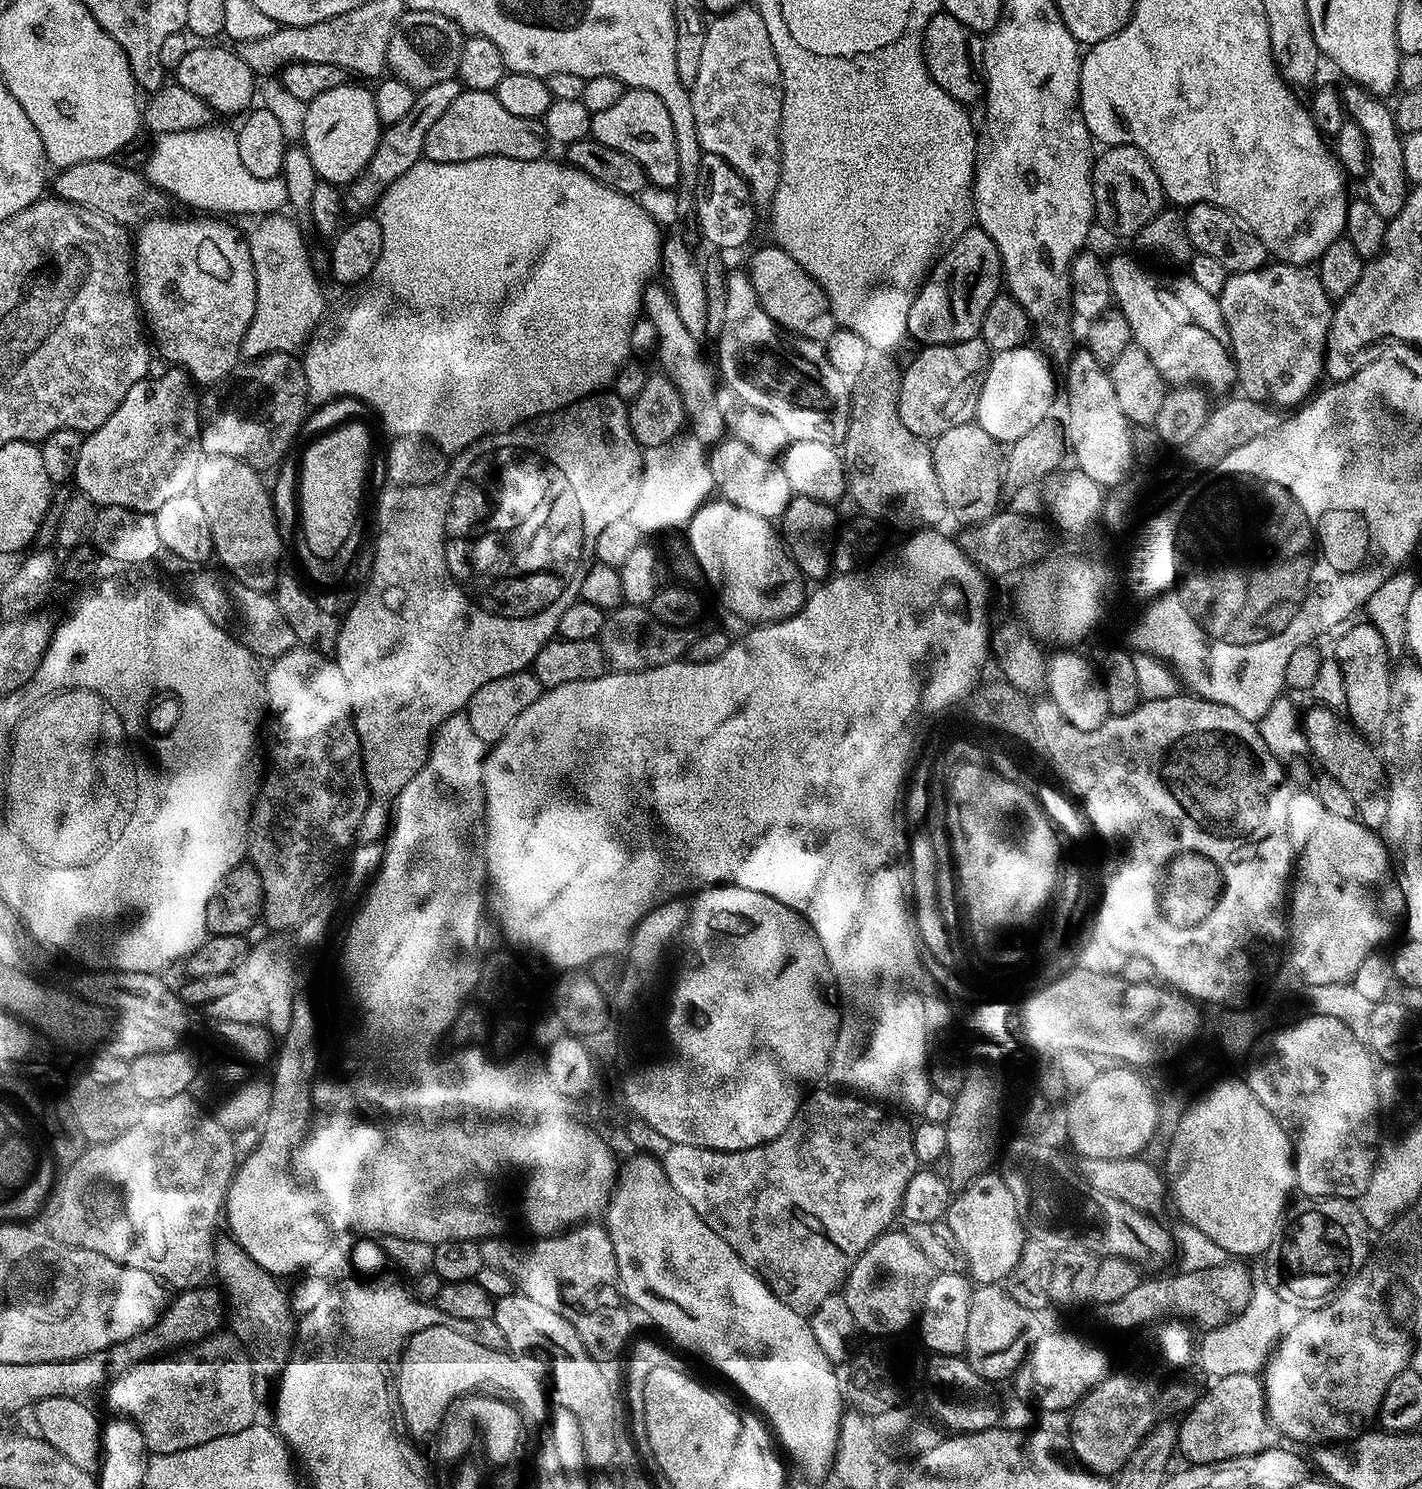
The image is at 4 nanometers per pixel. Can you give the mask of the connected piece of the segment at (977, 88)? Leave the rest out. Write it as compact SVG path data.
M943 10L930 18L924 31L924 61L928 73L960 104L971 106L979 104L986 96L986 77L982 71L982 52L979 47L972 48L974 34L958 18Z

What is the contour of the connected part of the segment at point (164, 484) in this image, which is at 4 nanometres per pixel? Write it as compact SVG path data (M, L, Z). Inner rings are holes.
M175 366L169 367L161 376L153 375L130 386L130 394L122 398L118 410L114 410L98 430L84 436L82 450L78 450L75 487L97 506L126 506L130 510L153 514L168 499L178 498L189 491L202 452L198 396L192 393L192 388L194 384L188 373Z

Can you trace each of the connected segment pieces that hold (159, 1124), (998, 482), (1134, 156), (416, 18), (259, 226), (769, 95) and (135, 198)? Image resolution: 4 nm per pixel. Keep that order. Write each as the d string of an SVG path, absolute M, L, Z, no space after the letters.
M185 1094L178 1098L162 1098L162 1102L154 1102L153 1104L144 1104L140 1110L140 1117L134 1122L134 1126L130 1126L122 1134L118 1134L113 1140L108 1140L104 1144L92 1144L91 1146L85 1147L84 1153L79 1156L72 1164L67 1165L63 1169L64 1173L59 1173L58 1179L53 1183L52 1192L48 1196L48 1202L44 1205L44 1211L42 1213L42 1221L44 1220L43 1227L46 1229L49 1236L53 1236L58 1242L62 1242L66 1246L74 1246L75 1248L81 1248L82 1250L94 1250L98 1254L102 1254L106 1258L110 1258L110 1262L118 1262L122 1266L134 1266L134 1270L146 1270L150 1274L157 1276L165 1285L171 1286L173 1284L176 1290L191 1290L204 1285L207 1285L214 1276L214 1265L216 1263L216 1252L214 1239L212 1240L212 1231L216 1228L216 1216L221 1215L224 1207L224 1201L228 1198L228 1188L232 1184L232 1176L237 1170L238 1161L234 1154L234 1142L232 1141L233 1133L226 1127L219 1124L216 1121L215 1115L211 1111L208 1112L199 1104L198 1101L192 1097L192 1094Z
M969 422L962 426L954 426L946 430L946 434L935 437L931 445L932 461L936 463L936 473L940 475L942 486L942 498L946 498L949 513L957 516L964 526L982 523L997 512L1001 511L1000 496L1004 492L1004 458L1000 441L995 440L982 430L982 426L975 422Z
M1113 144L1103 149L1104 153L1095 157L1092 165L1092 197L1096 203L1095 219L1108 232L1113 232L1116 236L1128 236L1135 238L1142 230L1142 226L1146 226L1146 222L1150 222L1165 207L1166 197L1162 190L1162 182L1158 178L1158 174L1154 170L1154 166L1146 158L1146 154L1142 154L1142 150L1138 150L1129 144Z
M405 11L390 38L388 68L391 75L417 90L446 82L458 73L465 39L460 27L450 18L442 18L442 14Z
M268 214L257 220L260 221L257 222L252 236L247 237L250 258L256 275L256 305L254 318L250 318L250 326L240 343L243 359L256 359L266 353L274 352L299 353L307 345L312 333L316 331L316 326L326 311L324 292L320 289L321 277L312 266L310 248L304 245L304 236L300 233L301 225L288 214Z
M744 2L734 10L719 13L709 23L706 30L706 42L702 46L702 58L698 65L698 78L694 78L694 82L690 85L690 91L692 93L692 105L694 106L694 126L698 130L698 142L702 151L726 158L726 162L730 162L730 166L734 166L734 170L738 170L740 177L747 182L748 188L752 191L753 201L760 206L763 206L763 204L764 206L771 205L780 181L780 119L782 118L784 87L780 77L778 58L774 54L774 46L770 46L770 33L766 30L766 22L762 22L762 14L758 14L758 10L751 3Z
M111 159L78 162L69 168L59 169L55 176L55 195L59 199L69 200L83 208L93 208L95 212L101 212L125 226L139 226L146 220L163 217L170 205L168 193L155 188L139 171L123 168Z

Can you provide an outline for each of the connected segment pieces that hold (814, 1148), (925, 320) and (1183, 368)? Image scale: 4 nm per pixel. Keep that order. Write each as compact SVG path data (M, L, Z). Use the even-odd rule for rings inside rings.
M840 1090L832 1091L836 1092L809 1091L805 1095L800 1109L797 1110L795 1118L790 1122L790 1126L786 1126L786 1130L782 1130L782 1134L778 1134L778 1138L765 1144L737 1152L723 1152L713 1148L686 1146L685 1144L668 1144L665 1147L664 1156L662 1155L662 1163L666 1170L666 1178L670 1178L670 1186L674 1186L674 1190L678 1190L678 1194L682 1194L682 1198L686 1198L686 1202L690 1202L690 1206L694 1206L694 1214L698 1214L698 1218L702 1218L702 1222L706 1222L706 1226L710 1226L710 1230L714 1230L714 1234L718 1234L727 1242L730 1250L734 1250L734 1254L738 1254L738 1258L742 1258L746 1267L751 1268L764 1279L766 1287L780 1301L786 1306L790 1306L790 1310L807 1317L811 1317L812 1312L818 1310L818 1305L827 1296L835 1296L843 1289L844 1280L850 1274L854 1262L858 1262L860 1255L883 1232L887 1232L893 1227L892 1219L897 1219L902 1194L906 1194L906 1184L910 1182L910 1178L916 1173L918 1167L914 1158L913 1125L911 1123L907 1124L900 1116L891 1116L888 1113L891 1111L887 1107L881 1106L871 1099L861 1098L856 1094L845 1094Z
M969 226L932 265L920 293L914 298L914 306L910 306L908 335L924 346L975 340L980 334L982 318L986 318L986 310L990 310L990 302L994 302L1001 292L1002 269L998 246L984 228Z
M1116 256L1107 265L1112 295L1130 322L1132 339L1146 350L1165 385L1194 384L1215 394L1237 383L1230 334L1217 297L1206 294L1187 274L1155 276L1132 256Z

